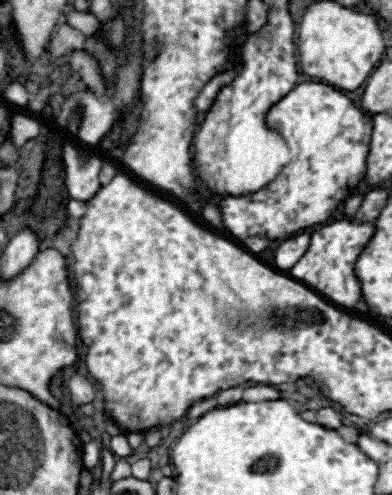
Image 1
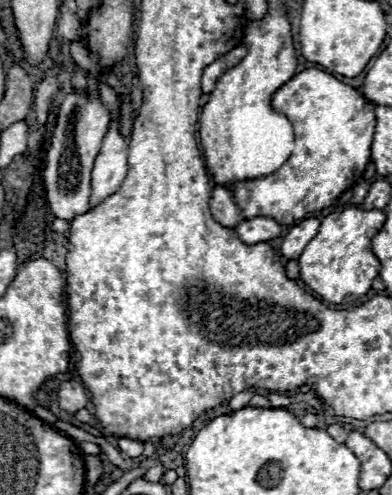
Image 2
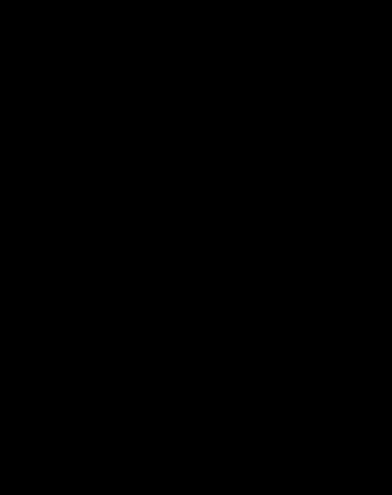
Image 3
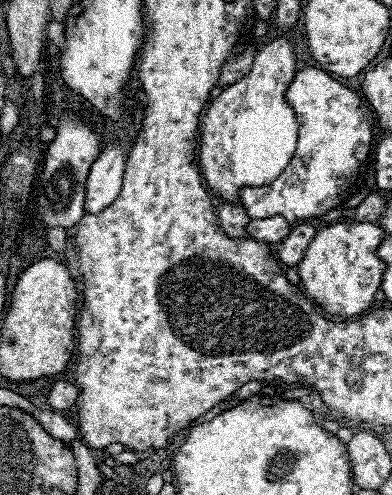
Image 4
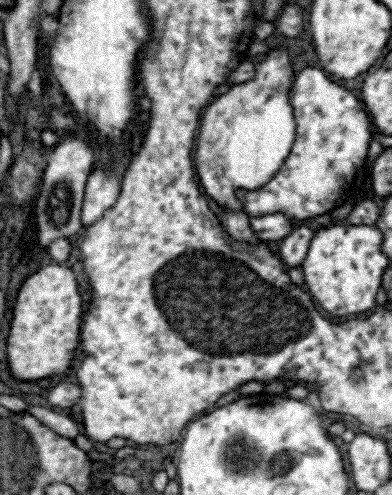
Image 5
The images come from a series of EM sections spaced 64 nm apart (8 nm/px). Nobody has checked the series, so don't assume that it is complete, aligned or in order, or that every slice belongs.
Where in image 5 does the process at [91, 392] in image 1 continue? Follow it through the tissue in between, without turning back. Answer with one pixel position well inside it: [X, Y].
[65, 395]

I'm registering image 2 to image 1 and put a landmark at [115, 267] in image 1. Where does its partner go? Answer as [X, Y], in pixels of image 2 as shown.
[101, 283]

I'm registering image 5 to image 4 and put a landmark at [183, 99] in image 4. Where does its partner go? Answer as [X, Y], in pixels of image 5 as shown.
[180, 99]

